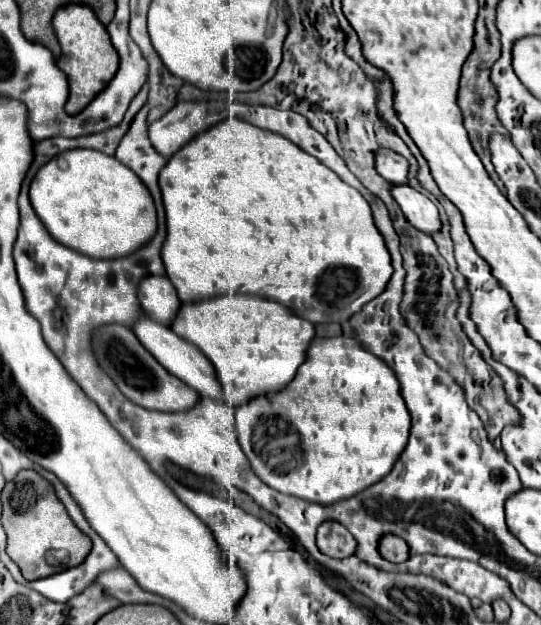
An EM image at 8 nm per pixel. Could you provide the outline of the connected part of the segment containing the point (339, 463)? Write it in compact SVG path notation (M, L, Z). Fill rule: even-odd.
M346 336L314 338L312 344L310 344L306 362L300 366L296 378L278 394L258 396L258 398L246 402L244 406L234 408L234 418L236 418L238 442L240 442L246 458L250 460L250 466L256 472L256 476L262 482L266 482L270 488L274 488L282 494L288 494L288 496L294 496L294 498L300 498L300 500L308 500L308 502L316 502L316 504L336 504L340 500L356 496L360 490L366 490L368 486L380 482L380 478L384 478L392 470L396 460L400 458L400 454L402 454L402 450L408 442L408 430L410 430L410 414L406 410L404 398L400 396L400 384L398 384L392 368L388 368L386 362L382 362L378 356L364 350L354 338L346 338Z

